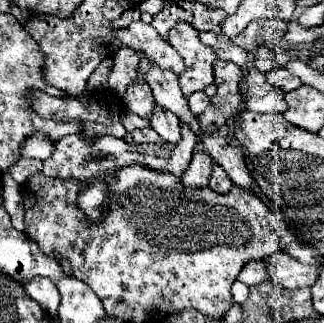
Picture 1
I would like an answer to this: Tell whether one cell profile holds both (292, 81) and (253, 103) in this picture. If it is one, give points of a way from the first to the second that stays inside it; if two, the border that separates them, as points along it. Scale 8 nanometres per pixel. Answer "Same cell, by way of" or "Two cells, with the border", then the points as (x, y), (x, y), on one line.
Two cells, with the border (267, 74), (268, 80), (271, 82), (271, 85), (274, 85), (277, 89), (280, 89), (281, 91), (284, 91), (286, 93)

